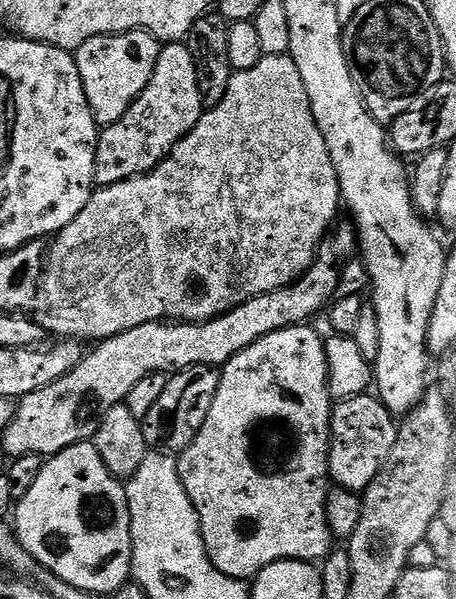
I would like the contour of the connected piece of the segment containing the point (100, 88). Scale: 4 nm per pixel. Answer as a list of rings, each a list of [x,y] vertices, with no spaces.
[[[133,29],[130,33],[108,33],[106,37],[87,39],[87,43],[75,50],[79,75],[83,79],[83,91],[98,126],[114,125],[123,119],[123,115],[127,115],[135,99],[139,99],[147,83],[151,83],[161,47],[162,42],[145,30]]]

